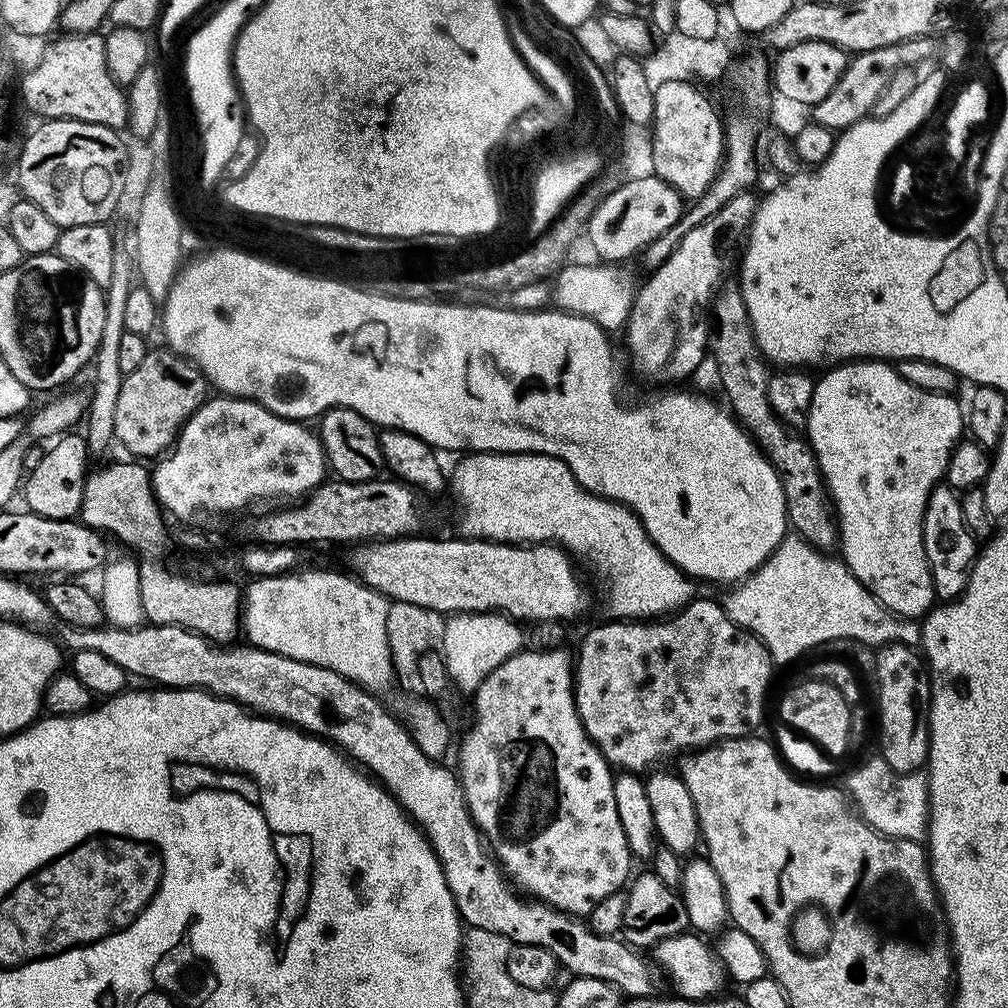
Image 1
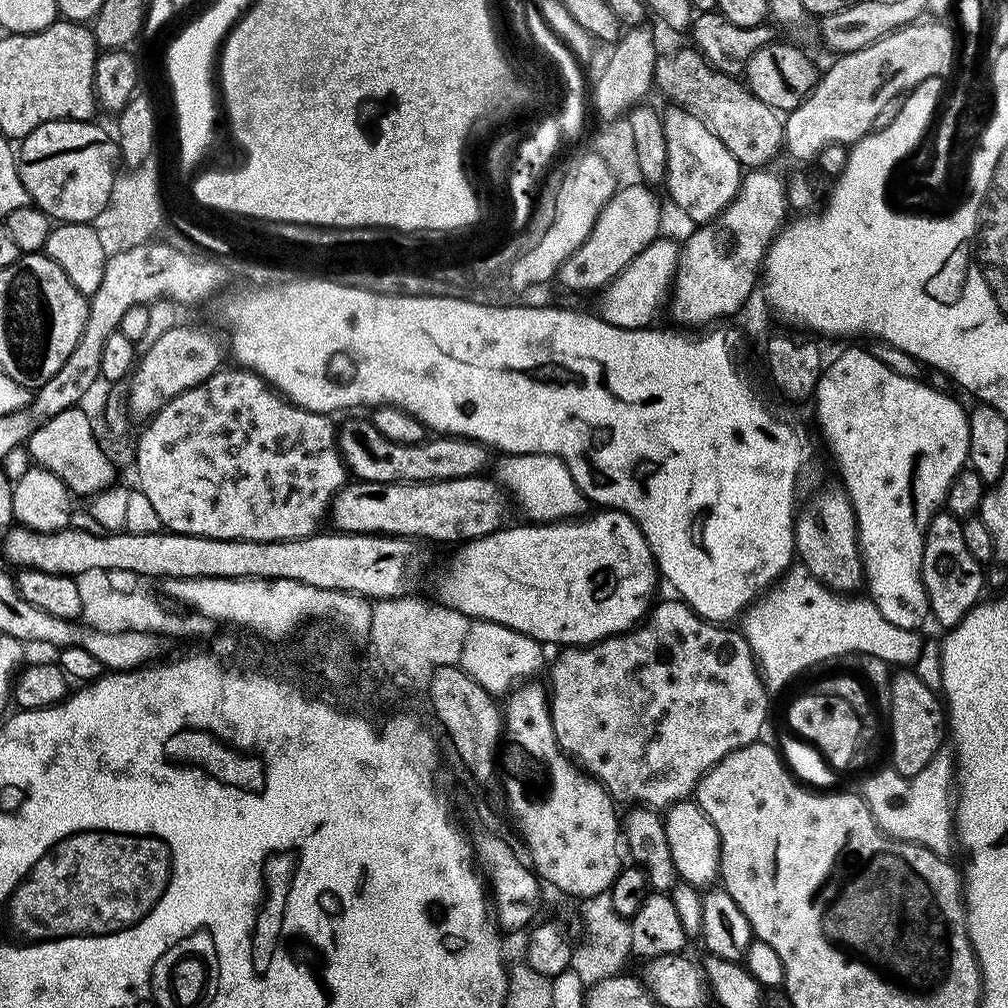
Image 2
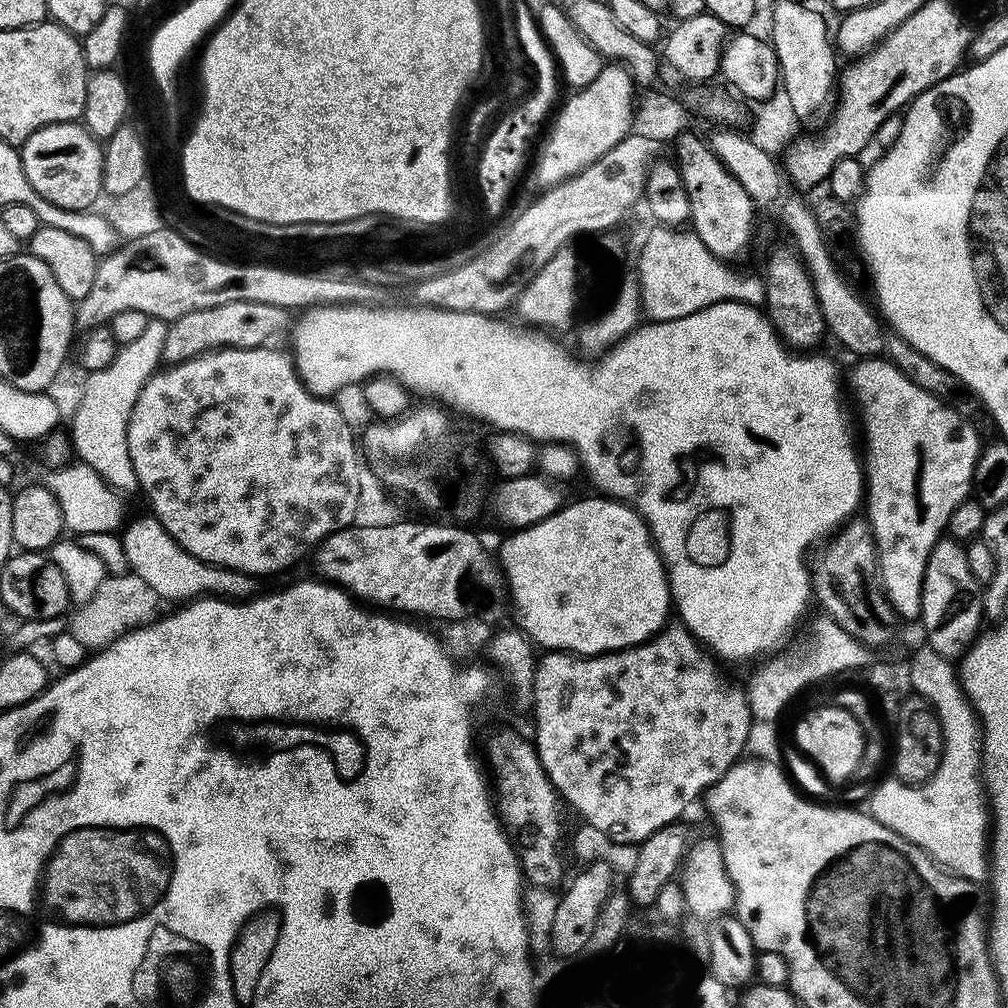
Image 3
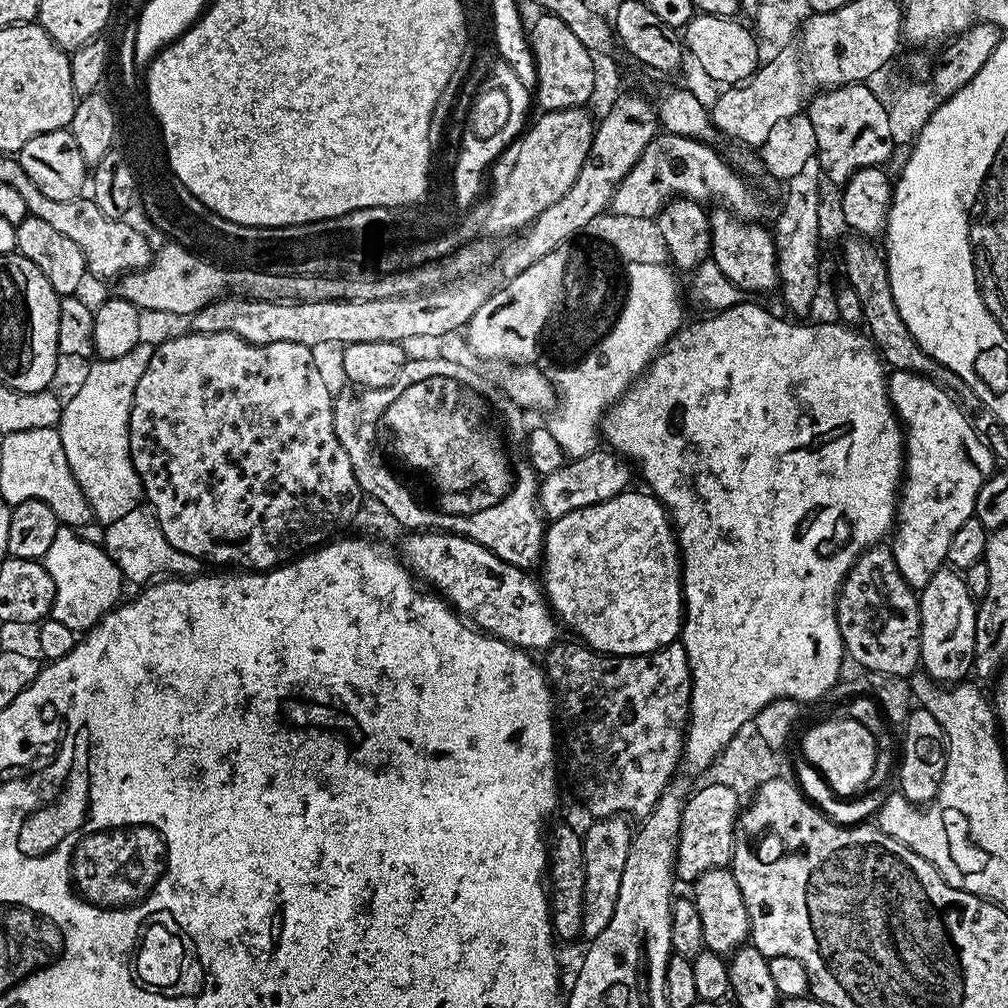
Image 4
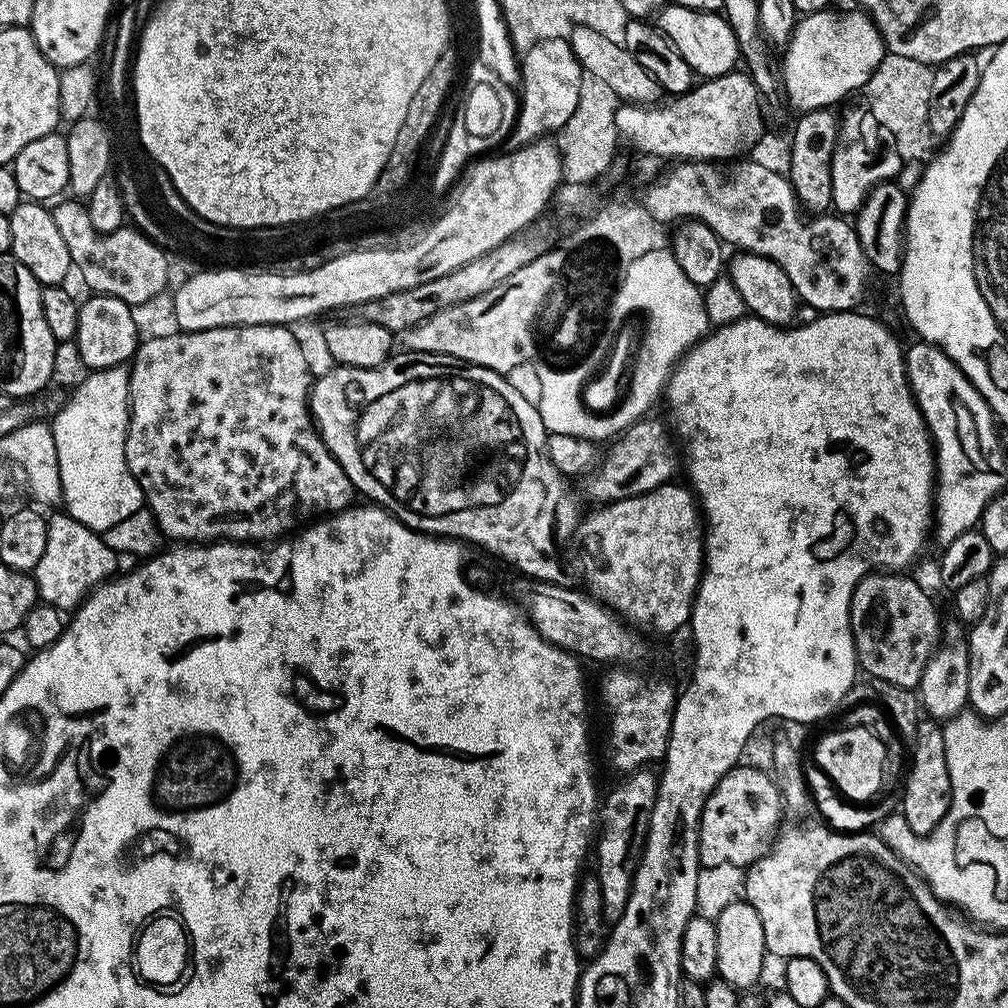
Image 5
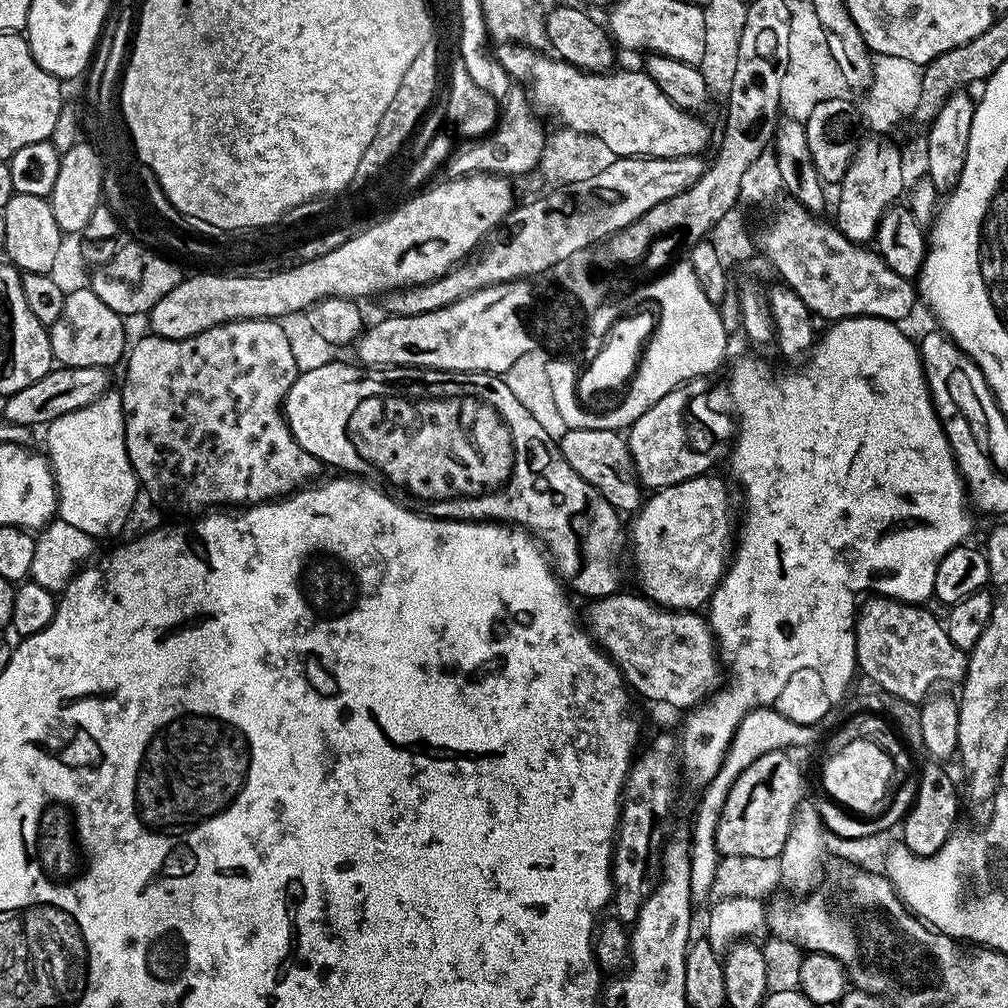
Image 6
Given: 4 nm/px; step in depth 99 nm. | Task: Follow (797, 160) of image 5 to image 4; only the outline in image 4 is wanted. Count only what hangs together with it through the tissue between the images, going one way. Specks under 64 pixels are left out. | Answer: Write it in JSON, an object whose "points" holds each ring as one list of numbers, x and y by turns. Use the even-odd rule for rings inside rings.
{"points":[[813,158,794,177,786,182,788,194,784,209,776,220,776,265,778,266,778,293,796,318,804,318,816,300,820,288,820,161]]}

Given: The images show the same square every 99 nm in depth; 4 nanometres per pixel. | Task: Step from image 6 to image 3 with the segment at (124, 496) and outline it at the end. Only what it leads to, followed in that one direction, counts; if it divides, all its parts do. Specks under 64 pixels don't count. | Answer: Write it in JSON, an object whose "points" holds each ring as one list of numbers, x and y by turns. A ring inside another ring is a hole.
{"points":[[149,319,139,338,117,349,110,366,89,373,85,377,82,404,70,418,72,428,68,432,75,455,94,468,111,488,122,494,132,491,135,493,139,489,137,474,134,473,129,454,129,418,142,386,159,369,163,361,168,325,165,320]]}

